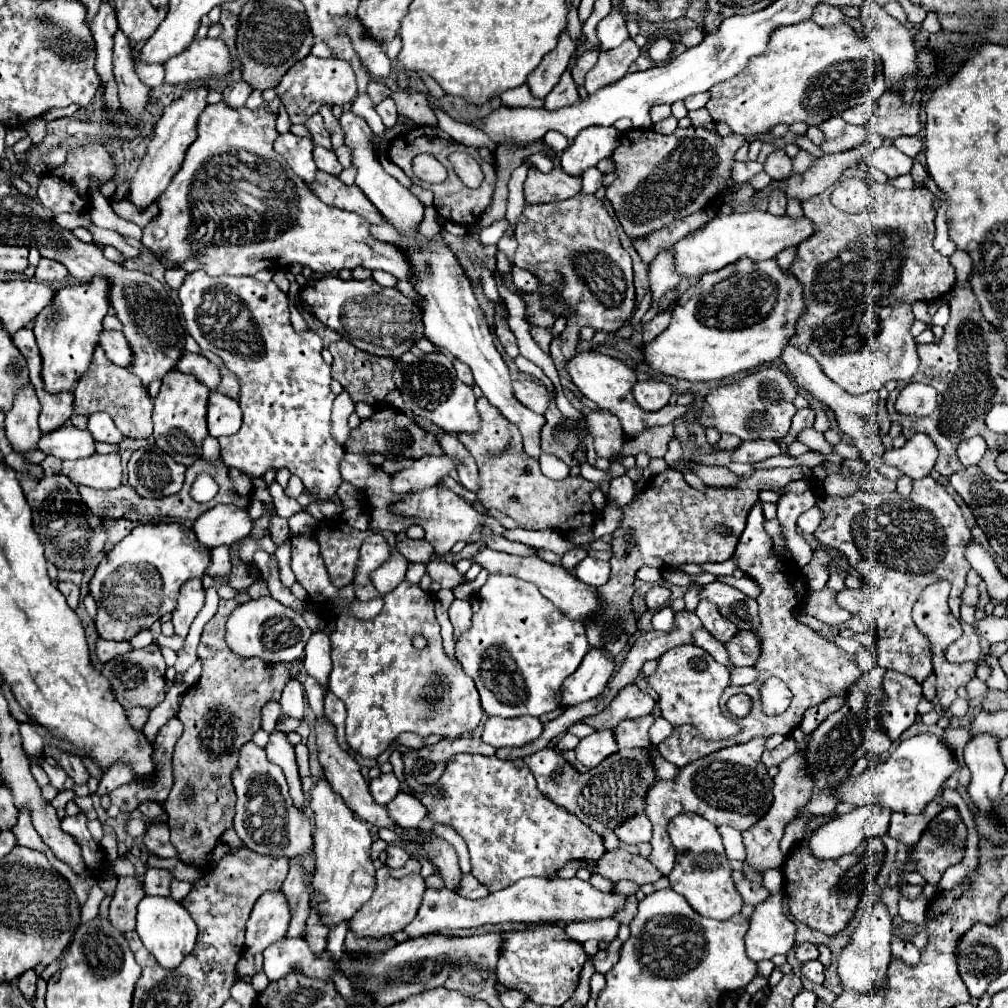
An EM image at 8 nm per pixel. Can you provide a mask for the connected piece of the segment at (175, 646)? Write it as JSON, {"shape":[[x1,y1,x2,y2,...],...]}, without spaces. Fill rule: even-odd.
{"shape":[[159,635,157,637,157,643,161,645,161,647,169,647,169,649,173,649,175,653,183,647,183,643,185,643,185,639,181,639,179,635,173,635,173,637,165,637,165,635]]}

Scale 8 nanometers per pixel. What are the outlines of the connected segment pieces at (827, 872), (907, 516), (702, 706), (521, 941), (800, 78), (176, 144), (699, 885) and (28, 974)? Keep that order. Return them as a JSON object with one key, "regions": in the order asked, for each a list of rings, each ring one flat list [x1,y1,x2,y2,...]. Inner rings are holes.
{"regions":[[[869,839,857,847,857,853,843,855,841,859,835,861,819,861,805,853,803,843,795,845,787,861,783,863,785,893,791,895,789,899,791,915,807,923,811,929,819,929,827,937,835,937,837,933,841,933,849,925,865,891,869,889,869,879,873,883,883,867,885,849,875,847,873,841,879,839]],[[931,477,913,481,913,489,909,495,901,495,897,491,881,491,873,493,867,489,859,489,849,497,831,497,821,491,821,485,811,485,811,489,817,491,817,507,821,507,823,521,813,533,819,545,833,547,841,551,851,567,863,575,869,587,873,587,873,595,877,601,877,651,879,651,879,665,885,669,895,669,901,673,911,675,915,681,923,681,931,669,933,669,933,653,931,643,921,635,921,631,915,627,911,619,911,607,919,593,935,581,949,581,951,583,951,597,949,607,955,617,959,617,959,605,961,605,961,591,965,587,965,575,971,569,969,561,965,559,965,543,973,537,959,505,955,499]],[[681,645,661,655,655,673,643,677,659,693,661,715,673,725,695,725,705,739,727,739,739,731,737,725,727,725,727,719,719,711,719,697,729,687,729,669,717,663,705,649,697,645]],[[561,927,509,931,505,933,505,943,497,963,497,979,507,989,527,993,529,999,539,1005,561,1007,573,995,585,959,581,943,567,939]],[[805,21,779,27,771,35,767,53,753,57,749,65,733,79,717,83,717,87,709,89,711,99,705,107,713,121,727,123,733,129,733,133,739,133,743,137,755,137,777,125,793,125,797,121,803,121,807,125,821,125,825,119,831,117,831,109,833,115,841,115,843,111,859,103,877,101,883,95,883,91,883,67,877,59,877,53,873,53,873,49,869,47,867,39,859,39,849,25,823,29,815,21]],[[201,87,201,89,187,91,183,97,179,97,169,107,165,107,161,119,157,121,153,139,147,145,147,153,143,157,143,163,137,169,135,177,131,179,131,185,129,185,129,201,131,203,135,203,137,207,147,207,167,189,167,185,171,183,171,177,177,173,177,169,183,163,185,151,189,149,189,145,197,137,195,125,197,125,197,117,205,109,205,105,207,105,207,89]],[[681,813,669,821,667,833,677,851,675,869,669,875,671,889,683,895,703,917,725,921,731,915,737,915,743,907,743,899,735,889,735,881,731,879,733,869,729,867,717,827,697,813]],[[33,969,25,971,25,973,17,979,17,987,21,989,21,993,23,993,27,999,33,997,33,993,35,993,35,983,37,983,37,975,35,975]]]}

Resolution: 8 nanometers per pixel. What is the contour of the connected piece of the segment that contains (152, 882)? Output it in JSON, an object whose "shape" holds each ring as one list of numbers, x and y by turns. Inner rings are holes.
{"shape":[[147,869,145,873,145,893,147,895,169,895,169,883,171,883,171,873,165,869]]}

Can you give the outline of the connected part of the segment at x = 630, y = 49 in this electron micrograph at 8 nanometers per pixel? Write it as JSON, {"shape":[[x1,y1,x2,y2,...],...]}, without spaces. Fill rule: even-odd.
{"shape":[[627,39,617,49,599,53,597,65,585,77,587,93,597,93,601,87,607,87,613,81,619,81,627,75,629,65,639,57,641,49,633,39]]}

